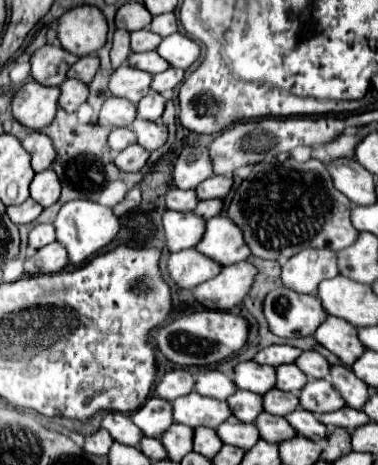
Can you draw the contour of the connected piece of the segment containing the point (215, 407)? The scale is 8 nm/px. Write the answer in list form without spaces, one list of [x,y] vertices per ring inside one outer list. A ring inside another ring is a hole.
[[[195,391],[175,399],[171,405],[173,405],[175,423],[183,423],[187,427],[203,425],[203,427],[215,429],[219,423],[223,423],[231,415],[231,409],[225,401],[209,399]]]

